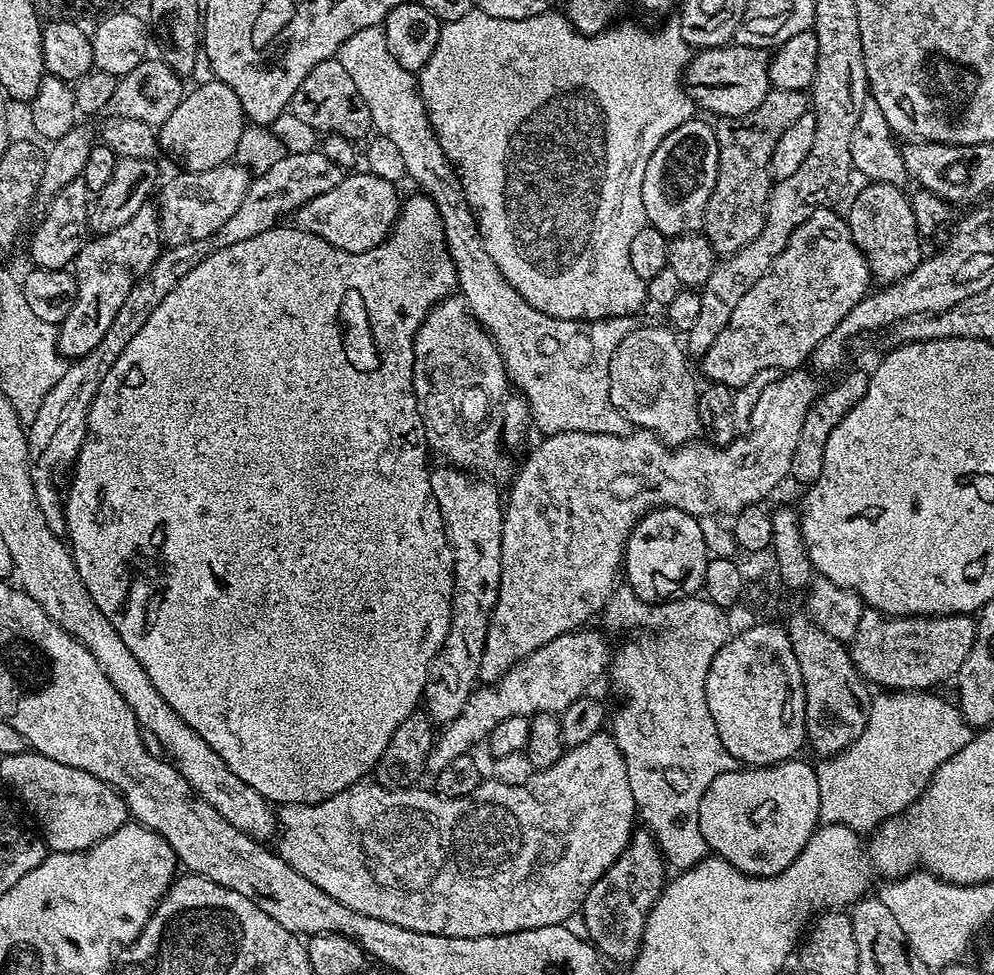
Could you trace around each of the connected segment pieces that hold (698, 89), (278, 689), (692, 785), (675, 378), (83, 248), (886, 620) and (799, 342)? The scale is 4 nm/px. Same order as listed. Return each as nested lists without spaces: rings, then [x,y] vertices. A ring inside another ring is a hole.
[[[727,44],[720,48],[701,49],[690,59],[685,69],[685,91],[697,109],[704,109],[713,117],[741,117],[762,104],[772,87],[769,82],[771,55],[765,48]]]
[[[415,195],[403,201],[400,215],[396,217],[396,224],[389,232],[387,240],[365,252],[347,252],[335,248],[322,237],[303,232],[295,226],[273,226],[262,234],[254,234],[242,242],[234,242],[234,246],[226,246],[226,250],[218,250],[198,262],[198,266],[194,266],[194,270],[190,270],[190,274],[186,274],[186,278],[176,283],[174,290],[170,290],[170,294],[166,294],[166,298],[162,298],[162,302],[154,306],[150,318],[146,318],[146,326],[142,326],[142,330],[138,330],[138,334],[134,334],[134,338],[126,342],[126,350],[118,354],[106,378],[102,378],[102,386],[98,386],[98,394],[88,407],[88,428],[84,431],[80,452],[71,465],[72,481],[69,482],[68,492],[66,488],[66,495],[62,500],[66,543],[74,566],[90,598],[94,598],[98,610],[106,614],[110,626],[118,630],[130,654],[134,654],[134,658],[142,662],[142,670],[146,670],[146,674],[150,676],[154,690],[180,715],[182,722],[186,722],[186,726],[196,731],[208,743],[210,750],[214,750],[214,754],[218,754],[218,758],[222,758],[222,762],[226,762],[226,766],[230,766],[230,770],[242,782],[246,782],[246,786],[258,790],[258,794],[262,794],[265,800],[276,806],[317,804],[351,788],[353,784],[361,783],[367,777],[364,775],[367,772],[369,775],[375,769],[378,758],[382,758],[382,750],[386,750],[394,730],[398,730],[398,726],[402,726],[402,722],[406,722],[406,718],[410,718],[410,714],[421,707],[432,659],[446,642],[446,634],[450,630],[452,547],[444,533],[444,519],[432,493],[433,481],[428,480],[428,460],[424,457],[424,423],[416,408],[416,395],[412,392],[412,338],[428,311],[440,301],[449,299],[457,291],[458,285],[456,267],[444,242],[438,208],[429,196]]]
[[[627,586],[613,591],[602,613],[605,626],[616,632],[623,628],[628,632],[635,628],[652,631],[626,641],[617,652],[615,649],[611,653],[610,677],[624,695],[624,705],[617,710],[613,720],[611,717],[610,734],[626,762],[626,778],[630,778],[630,794],[634,794],[639,819],[656,839],[660,855],[676,870],[692,868],[709,855],[709,846],[698,824],[699,803],[720,774],[738,768],[738,761],[726,750],[726,746],[722,746],[718,726],[714,726],[714,718],[710,718],[710,706],[706,706],[706,674],[710,674],[714,654],[718,654],[728,641],[728,616],[725,609],[714,606],[714,602],[707,598],[677,598],[663,604],[647,604]]]
[[[656,324],[649,328],[637,326],[633,332],[626,334],[626,338],[622,338],[622,343],[614,350],[614,358],[610,358],[610,402],[614,402],[629,425],[652,432],[665,444],[691,444],[702,432],[698,422],[698,384],[692,381],[692,372],[688,369],[689,357],[681,337],[671,327],[663,327],[659,328]]]
[[[152,202],[144,204],[142,210],[138,210],[138,214],[134,214],[134,218],[130,218],[130,222],[118,226],[118,230],[110,230],[101,236],[93,235],[91,238],[85,239],[80,246],[80,253],[77,254],[74,261],[76,278],[74,306],[70,306],[70,314],[66,314],[66,318],[59,324],[56,333],[57,350],[61,356],[69,361],[78,360],[80,357],[90,354],[90,350],[94,350],[94,346],[98,346],[98,342],[102,342],[106,330],[110,330],[110,322],[114,322],[114,317],[118,315],[122,302],[126,302],[126,294],[130,294],[130,286],[134,286],[134,282],[138,282],[138,278],[142,278],[142,274],[146,274],[146,270],[150,270],[150,266],[154,266],[154,262],[160,256],[162,251],[160,239],[162,239],[162,233],[158,208]]]
[[[866,610],[862,614],[862,618],[858,622],[858,630],[854,634],[854,638],[850,642],[850,651],[852,653],[852,661],[854,666],[860,672],[861,678],[869,685],[875,686],[880,690],[891,690],[896,694],[915,694],[925,690],[936,690],[939,684],[944,684],[947,680],[951,681],[959,674],[959,667],[965,661],[967,654],[970,653],[970,648],[974,644],[976,634],[977,621],[968,614],[957,614],[955,616],[885,616],[883,612],[875,610]]]
[[[831,207],[819,208],[814,210],[814,214],[810,218],[806,218],[806,222],[802,222],[802,226],[798,226],[798,230],[794,230],[794,234],[790,234],[790,242],[786,246],[786,250],[782,250],[782,254],[778,254],[778,258],[772,263],[772,268],[762,278],[758,278],[758,282],[754,282],[754,286],[750,286],[750,290],[746,290],[742,302],[738,302],[738,307],[734,309],[734,314],[730,314],[730,322],[726,322],[726,330],[722,330],[722,334],[718,334],[718,338],[714,338],[714,344],[706,350],[703,356],[699,357],[698,364],[704,371],[704,380],[714,384],[724,384],[733,390],[743,388],[746,382],[750,382],[754,378],[754,374],[758,374],[767,368],[779,368],[781,370],[796,370],[801,367],[800,364],[811,357],[812,352],[818,346],[818,342],[822,342],[822,338],[826,338],[826,334],[830,334],[830,330],[834,330],[834,326],[838,326],[838,322],[842,322],[842,318],[846,318],[846,314],[850,314],[850,310],[854,310],[854,306],[858,306],[858,302],[870,291],[870,273],[868,263],[862,254],[862,250],[858,250],[858,246],[852,240],[852,235],[848,229],[848,221],[843,215],[840,216],[836,212],[832,212]]]

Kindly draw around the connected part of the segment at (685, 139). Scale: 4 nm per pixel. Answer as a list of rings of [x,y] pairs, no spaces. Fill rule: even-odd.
[[[699,118],[687,120],[685,124],[678,126],[678,130],[666,134],[666,138],[662,138],[658,150],[654,150],[654,154],[646,166],[646,178],[642,178],[642,206],[645,221],[669,238],[692,234],[703,229],[706,202],[714,190],[714,178],[717,174],[718,142],[715,127]]]

